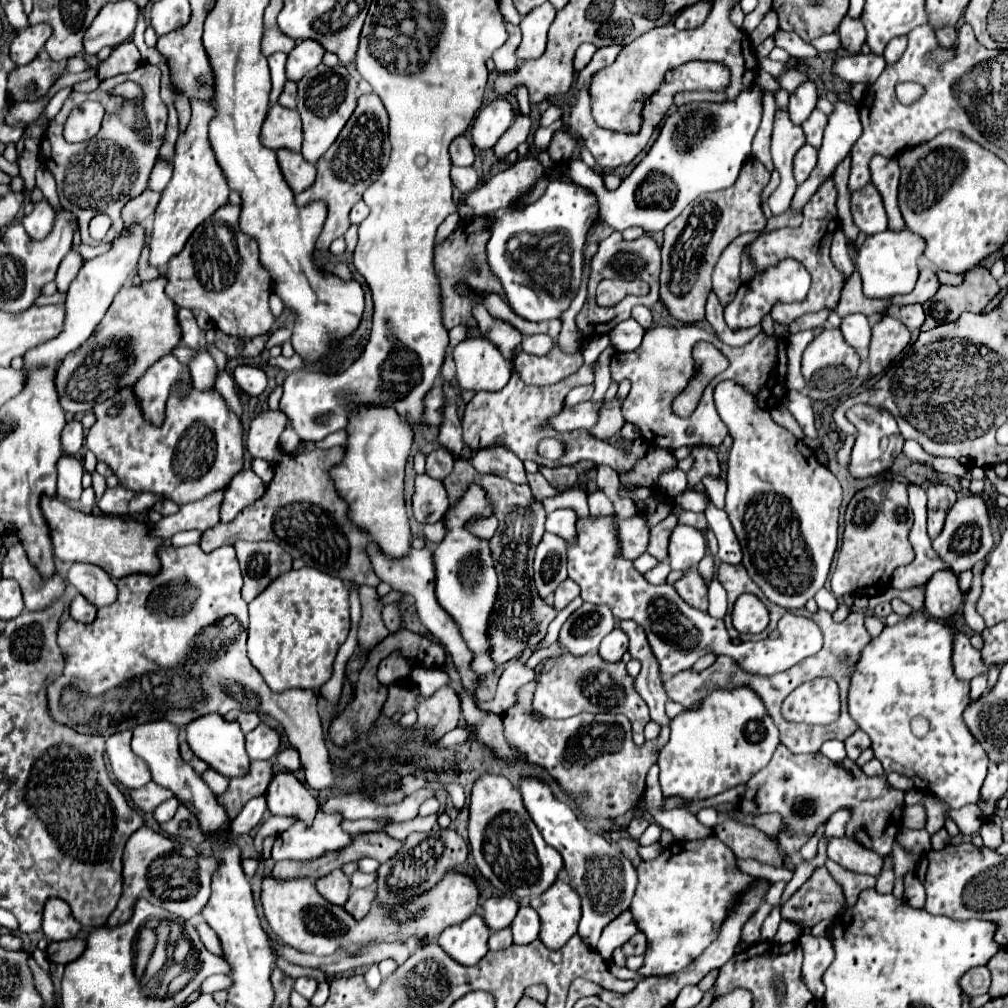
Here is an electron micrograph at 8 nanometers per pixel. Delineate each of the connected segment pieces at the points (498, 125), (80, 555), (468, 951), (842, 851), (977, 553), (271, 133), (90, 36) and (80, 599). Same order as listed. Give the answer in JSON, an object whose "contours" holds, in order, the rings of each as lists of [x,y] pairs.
{"contours":[[[[495,99],[487,107],[483,107],[473,125],[471,125],[471,137],[473,145],[477,149],[493,149],[497,139],[505,133],[505,129],[513,121],[513,105],[507,99]]],[[[43,497],[41,509],[43,509],[43,515],[51,529],[53,553],[61,561],[97,565],[97,567],[105,569],[105,573],[113,579],[119,579],[121,575],[131,575],[131,573],[153,575],[159,571],[159,559],[157,559],[155,551],[163,541],[151,537],[147,525],[137,523],[137,521],[127,521],[121,517],[85,515],[85,513],[65,505],[59,497],[55,497],[55,499]]],[[[471,915],[471,919],[465,919],[459,927],[447,927],[439,935],[437,943],[457,963],[475,965],[487,953],[487,939],[487,925],[479,919],[479,915]]],[[[835,837],[829,841],[827,847],[829,859],[839,863],[841,867],[853,871],[853,873],[865,873],[879,877],[883,871],[883,857],[877,855],[873,849],[867,849],[859,843],[855,843],[849,837]]],[[[975,495],[963,497],[955,503],[955,507],[947,515],[947,521],[945,521],[941,535],[933,541],[935,551],[939,551],[939,557],[951,565],[953,573],[973,569],[973,565],[977,561],[981,561],[983,557],[989,555],[993,545],[995,545],[995,541],[993,541],[993,533],[991,533],[991,525],[989,525],[987,503]]],[[[279,103],[271,105],[267,119],[261,129],[261,143],[267,149],[291,149],[301,151],[303,131],[301,131],[301,117],[295,109],[281,107]]],[[[133,1],[107,3],[85,33],[85,53],[95,57],[105,45],[127,41],[137,25],[139,7]]],[[[75,595],[75,599],[71,601],[71,607],[69,607],[69,615],[75,621],[91,623],[95,619],[95,613],[97,613],[97,609],[91,607],[91,603],[83,595]]]]}

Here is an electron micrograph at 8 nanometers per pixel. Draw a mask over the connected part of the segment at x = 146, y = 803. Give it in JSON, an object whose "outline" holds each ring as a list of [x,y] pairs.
{"outline":[[[147,783],[145,787],[141,789],[135,789],[131,791],[131,797],[135,801],[135,805],[141,809],[141,811],[155,811],[155,807],[159,807],[163,801],[171,799],[171,791],[159,787],[157,783]]]}

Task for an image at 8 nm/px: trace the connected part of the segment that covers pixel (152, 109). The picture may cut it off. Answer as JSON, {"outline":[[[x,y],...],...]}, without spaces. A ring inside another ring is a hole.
{"outline":[[[141,63],[135,71],[127,75],[117,75],[111,79],[101,81],[99,89],[93,93],[71,93],[67,101],[63,103],[61,111],[51,119],[43,143],[41,143],[41,153],[39,161],[45,165],[51,175],[57,181],[57,195],[61,201],[63,209],[69,209],[81,227],[81,239],[87,245],[101,245],[101,243],[111,243],[119,231],[123,231],[123,221],[121,221],[121,209],[127,203],[127,199],[133,199],[133,195],[139,195],[149,181],[151,169],[157,161],[163,137],[165,137],[165,127],[167,127],[167,105],[163,103],[159,95],[161,87],[161,69],[151,63]],[[125,79],[135,81],[139,87],[145,87],[145,95],[141,101],[123,101],[121,109],[107,109],[115,111],[117,119],[103,119],[101,131],[83,143],[67,143],[63,139],[63,123],[73,107],[77,107],[85,99],[95,99],[101,103],[107,103],[107,91],[103,87],[115,87],[123,83]],[[97,213],[107,213],[111,217],[111,229],[103,241],[93,241],[89,237],[87,225]]]}

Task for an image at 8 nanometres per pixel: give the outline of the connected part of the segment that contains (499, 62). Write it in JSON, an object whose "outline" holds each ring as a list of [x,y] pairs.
{"outline":[[[505,23],[507,27],[507,33],[509,33],[509,39],[505,41],[505,45],[501,49],[497,49],[493,53],[493,61],[495,61],[495,67],[499,73],[511,73],[517,69],[517,57],[515,57],[515,51],[521,43],[521,31],[519,27],[511,25],[511,23]]]}

